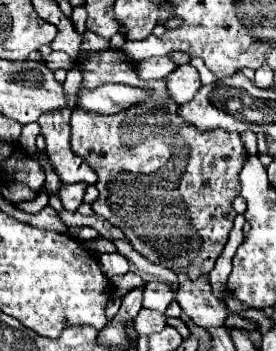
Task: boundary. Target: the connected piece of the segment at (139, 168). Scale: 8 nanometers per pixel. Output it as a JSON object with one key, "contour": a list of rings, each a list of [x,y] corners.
{"contour":[[[105,50],[99,54],[89,54],[79,58],[83,62],[83,86],[97,88],[105,82],[123,82],[131,86],[151,88],[153,96],[161,100],[159,106],[137,106],[117,116],[99,116],[85,110],[73,110],[71,114],[71,150],[73,154],[85,158],[85,162],[97,172],[97,190],[99,198],[91,202],[91,208],[97,216],[105,218],[127,236],[129,244],[153,264],[161,264],[169,270],[187,270],[191,278],[211,272],[215,260],[219,258],[233,220],[237,216],[231,202],[241,192],[239,172],[247,160],[247,150],[241,142],[241,136],[225,130],[199,132],[191,124],[183,122],[175,114],[177,102],[167,94],[165,80],[143,82],[137,78],[133,60],[119,50]]]}

